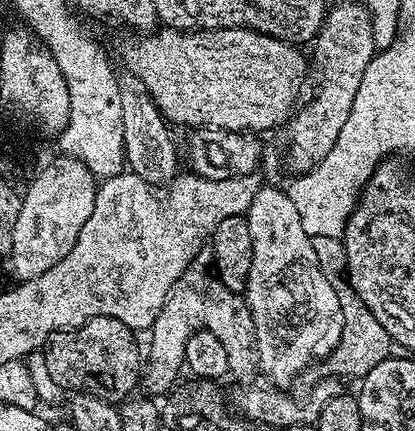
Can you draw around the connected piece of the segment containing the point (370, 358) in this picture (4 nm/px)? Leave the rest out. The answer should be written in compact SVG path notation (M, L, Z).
M312 237L315 257L323 269L323 277L331 281L331 285L337 291L339 297L339 309L343 309L343 333L339 337L339 345L330 355L323 360L325 366L324 374L329 377L336 377L342 381L354 379L360 381L365 375L374 369L375 365L391 355L391 340L387 329L375 321L371 309L359 301L359 297L351 289L348 279L345 278L345 245L341 239L335 237Z

